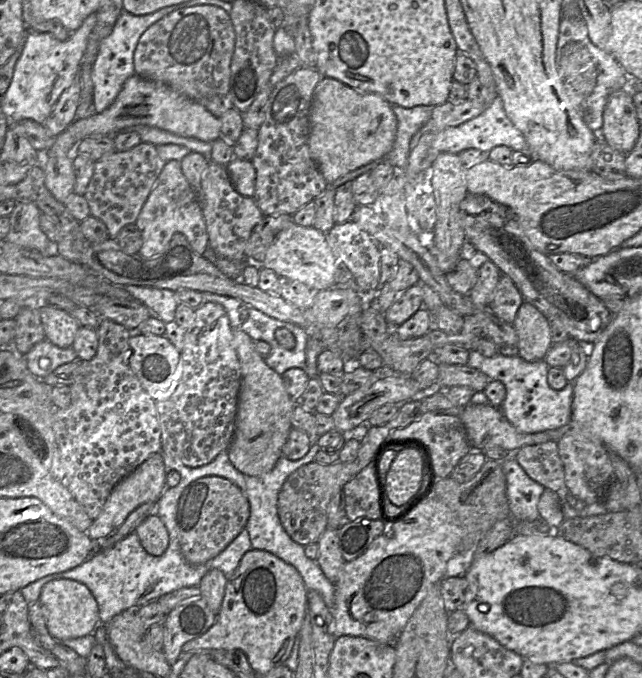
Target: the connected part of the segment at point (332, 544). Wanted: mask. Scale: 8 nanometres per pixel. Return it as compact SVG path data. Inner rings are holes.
M326 528L318 540L319 550L316 559L325 576L334 584L346 563L340 551L338 530Z

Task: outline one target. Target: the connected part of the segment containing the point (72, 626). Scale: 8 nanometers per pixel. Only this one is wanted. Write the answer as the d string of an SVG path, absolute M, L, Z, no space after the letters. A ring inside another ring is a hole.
M70 579L53 580L42 588L38 602L47 630L57 642L92 634L100 624L98 604L83 583Z

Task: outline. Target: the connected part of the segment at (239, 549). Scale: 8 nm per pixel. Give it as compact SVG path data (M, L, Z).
M244 528L239 535L215 558L204 563L204 575L211 569L218 569L226 576L231 577L239 566L244 554L252 549L249 532Z

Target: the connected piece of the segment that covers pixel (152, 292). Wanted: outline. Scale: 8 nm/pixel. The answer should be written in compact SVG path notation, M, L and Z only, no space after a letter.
M126 285L122 286L135 300L139 301L163 322L176 322L176 309L181 304L177 293L167 289Z

